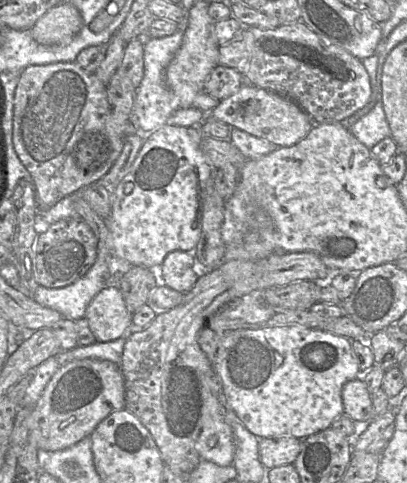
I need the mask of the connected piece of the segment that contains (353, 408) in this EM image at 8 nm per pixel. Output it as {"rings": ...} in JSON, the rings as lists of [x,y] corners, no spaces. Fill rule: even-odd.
{"rings":[[[356,378],[343,386],[342,402],[344,413],[353,421],[370,421],[374,418],[371,394],[361,379]]]}

